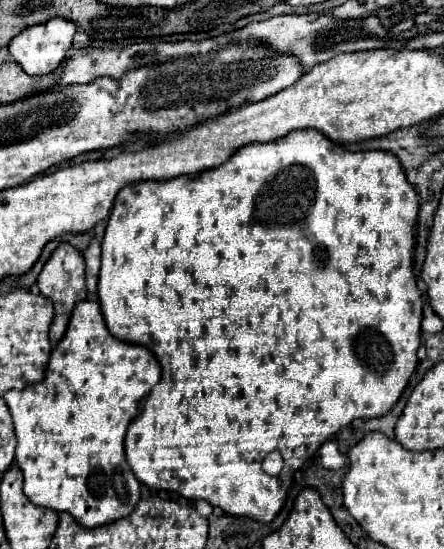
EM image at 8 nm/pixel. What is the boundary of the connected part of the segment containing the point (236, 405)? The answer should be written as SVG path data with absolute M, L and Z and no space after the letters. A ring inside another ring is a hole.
M292 131L288 133L284 139L272 141L272 143L248 143L244 147L240 147L236 153L232 153L232 157L228 161L224 161L222 165L210 169L210 171L200 171L196 175L180 175L176 179L168 179L168 181L136 181L136 183L128 183L126 187L120 189L120 193L116 195L114 207L110 211L108 217L108 225L106 225L106 233L102 239L102 265L100 265L100 275L98 275L98 303L106 321L108 331L112 331L112 335L116 335L118 339L124 339L126 343L142 343L144 347L148 347L160 361L162 365L162 379L160 383L150 391L144 409L138 417L132 419L132 423L128 425L126 431L126 439L124 439L124 447L126 447L126 459L128 465L132 467L136 479L152 489L170 489L170 491L178 491L182 497L186 499L204 499L208 503L212 503L214 507L220 507L224 513L228 515L244 515L244 517L252 517L252 519L260 519L262 523L270 523L274 519L274 515L280 511L280 507L284 505L286 499L286 491L290 487L292 475L296 469L300 469L304 465L306 459L314 457L318 447L328 441L340 427L352 423L354 419L372 419L372 417L382 417L384 413L388 413L394 403L400 399L404 387L410 381L410 375L414 373L414 367L418 363L418 347L420 347L420 319L422 319L422 297L416 289L416 281L412 275L412 247L414 247L414 223L418 217L418 193L416 189L408 183L404 167L400 167L400 163L396 163L396 155L388 153L388 151L344 151L338 143L334 143L332 139L328 139L326 135L320 135L318 131ZM270 451L280 451L284 457L284 469L278 477L270 477L264 473L262 469L262 459L270 453Z

